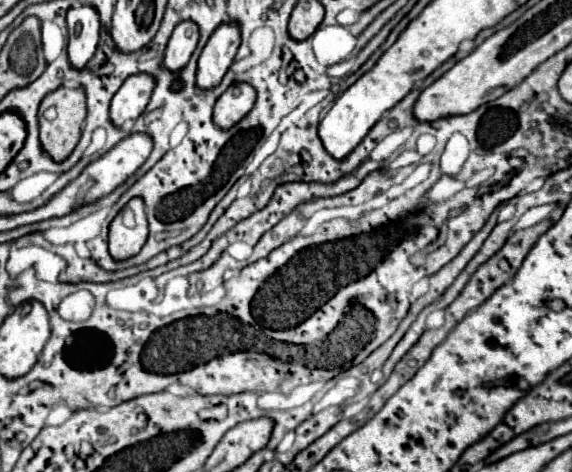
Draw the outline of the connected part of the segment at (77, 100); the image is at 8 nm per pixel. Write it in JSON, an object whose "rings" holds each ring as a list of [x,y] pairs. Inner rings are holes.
{"rings":[[[60,86],[42,100],[38,112],[40,142],[44,152],[54,162],[64,162],[70,156],[70,152],[76,148],[84,118],[86,118],[86,96],[82,88]],[[46,108],[56,110],[54,120],[46,120],[42,116]]]}

